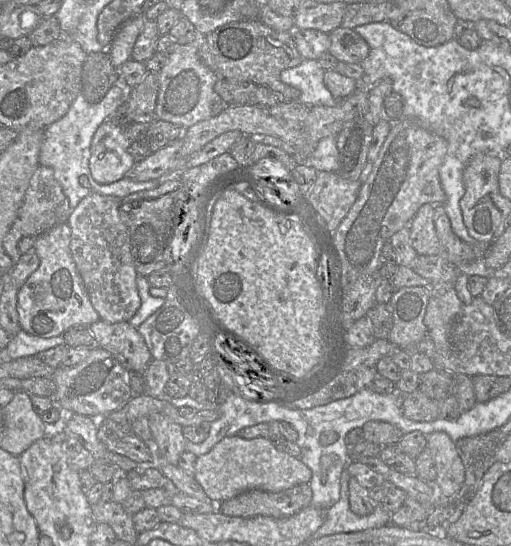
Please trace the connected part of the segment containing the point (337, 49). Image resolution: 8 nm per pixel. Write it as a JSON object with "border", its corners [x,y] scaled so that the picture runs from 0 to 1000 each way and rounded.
{"border":[[[669,48],[644,60],[644,97],[661,112],[706,117],[722,101],[722,82],[716,73],[691,53]]]}

